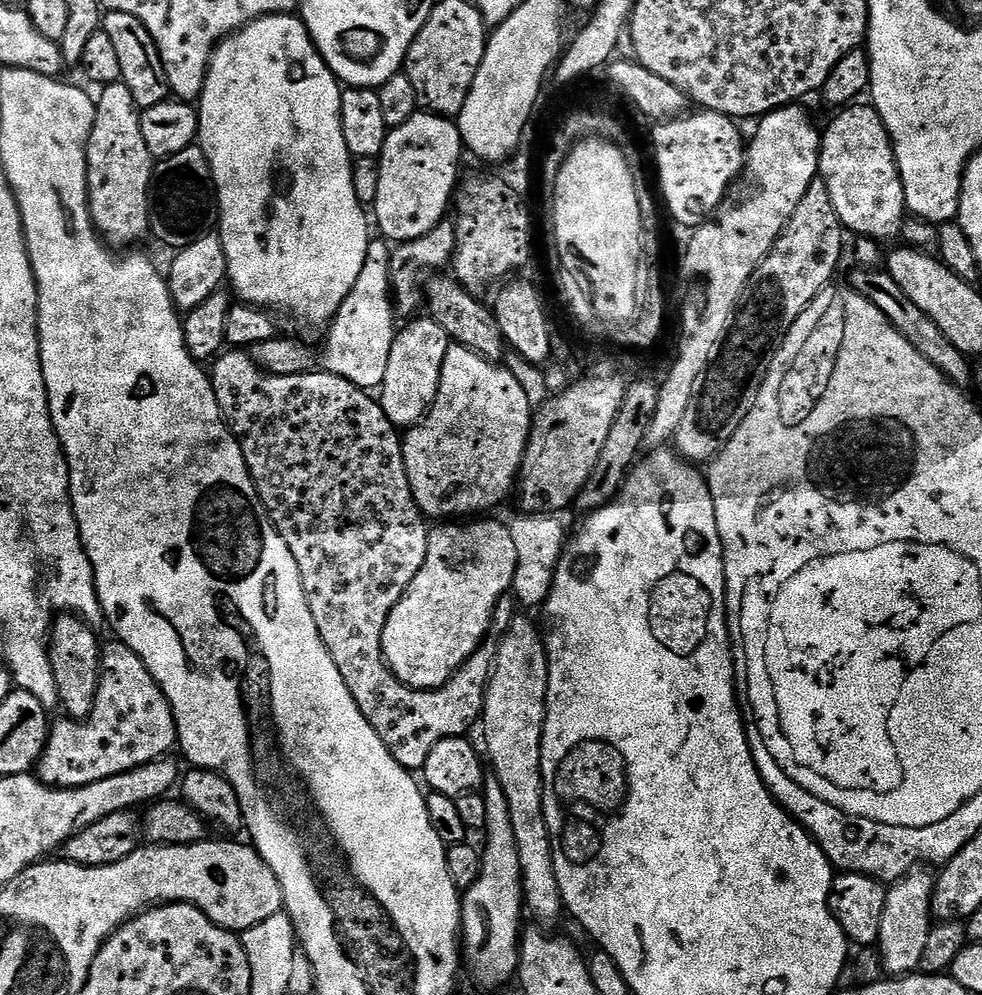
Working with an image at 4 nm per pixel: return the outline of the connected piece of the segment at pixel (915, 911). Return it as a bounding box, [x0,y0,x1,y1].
[878,871,934,978]

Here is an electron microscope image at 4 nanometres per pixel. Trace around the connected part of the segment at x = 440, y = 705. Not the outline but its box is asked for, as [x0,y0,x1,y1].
[210,351,496,770]

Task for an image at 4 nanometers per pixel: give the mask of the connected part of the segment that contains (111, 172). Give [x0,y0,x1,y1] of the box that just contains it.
[88,82,154,245]

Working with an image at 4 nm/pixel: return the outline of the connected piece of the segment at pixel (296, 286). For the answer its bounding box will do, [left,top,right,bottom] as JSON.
[198,14,370,326]

